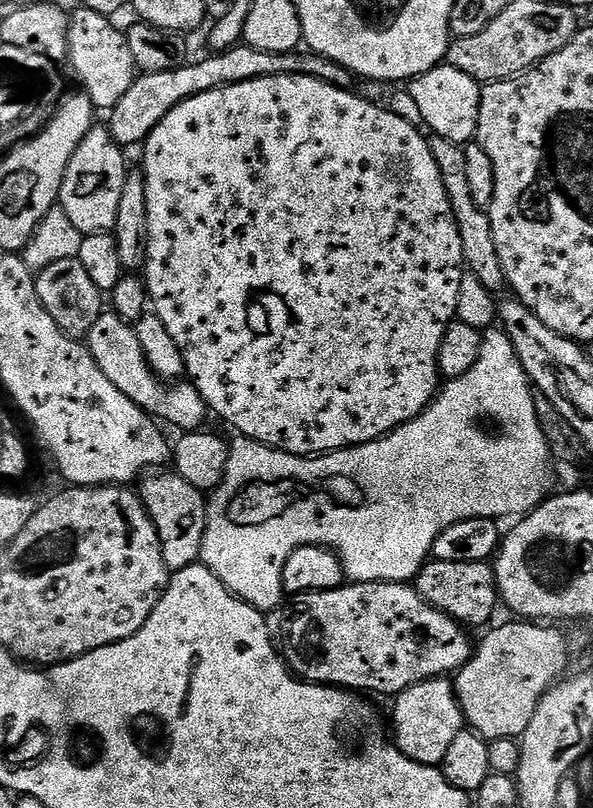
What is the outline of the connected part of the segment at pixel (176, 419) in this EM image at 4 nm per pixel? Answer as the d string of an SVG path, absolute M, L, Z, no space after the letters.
M111 310L102 313L88 332L86 347L94 362L98 362L102 374L106 374L126 398L133 400L149 416L165 425L173 424L179 430L196 430L203 425L200 423L204 420L206 405L196 387L191 382L176 382L169 386L161 380L146 362L146 354L142 354L142 342L138 342L135 327L127 324L121 316Z

